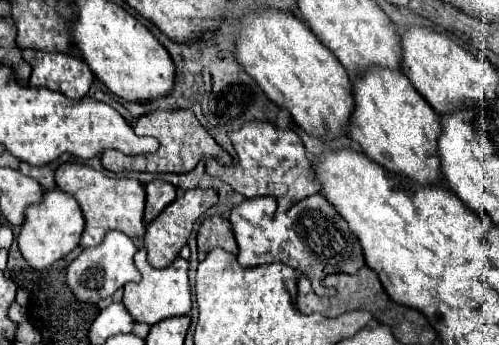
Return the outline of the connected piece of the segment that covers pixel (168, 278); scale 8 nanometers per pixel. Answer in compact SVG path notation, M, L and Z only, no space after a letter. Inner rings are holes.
M138 249L134 255L134 263L142 275L142 279L138 283L128 283L124 285L124 307L128 309L128 313L132 315L134 321L138 323L148 323L154 325L162 319L168 317L178 317L178 315L188 315L190 307L192 307L192 299L190 299L190 283L188 283L188 261L176 257L172 261L172 265L164 267L164 269L154 269L148 261L146 261L146 249Z

